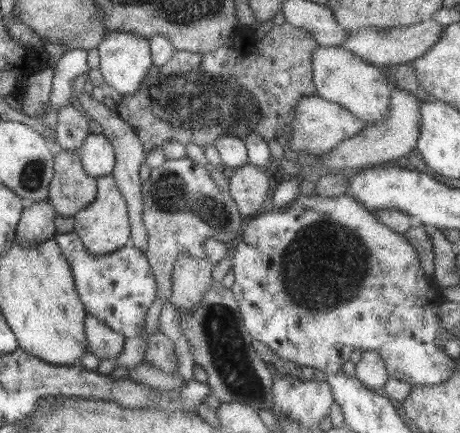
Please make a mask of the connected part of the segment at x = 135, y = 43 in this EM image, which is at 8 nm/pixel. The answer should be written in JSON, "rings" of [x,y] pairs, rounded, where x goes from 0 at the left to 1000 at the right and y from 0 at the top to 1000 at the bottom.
{"rings":[[[235,74],[209,106],[217,134],[215,159],[228,199],[248,206],[263,222],[291,217],[313,185],[315,169],[330,152],[328,125],[324,122],[324,90],[300,85],[296,79]]]}

